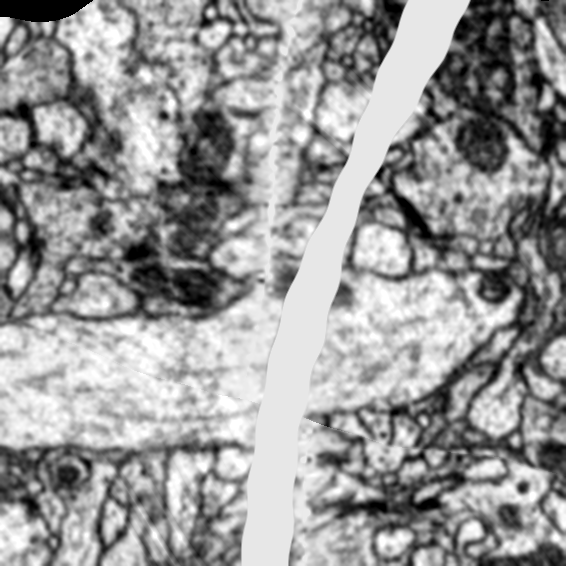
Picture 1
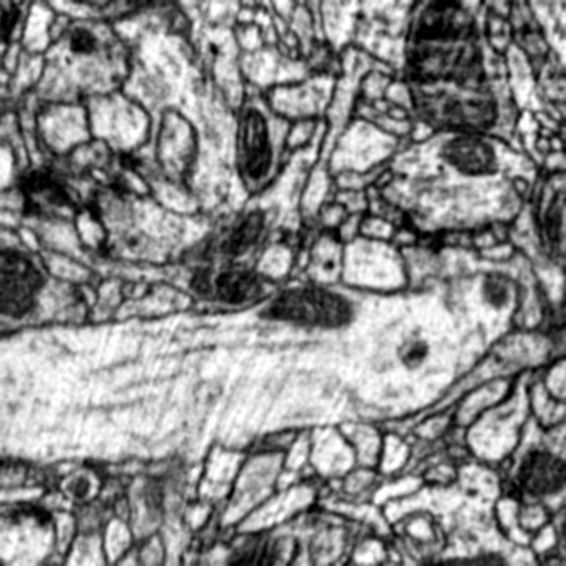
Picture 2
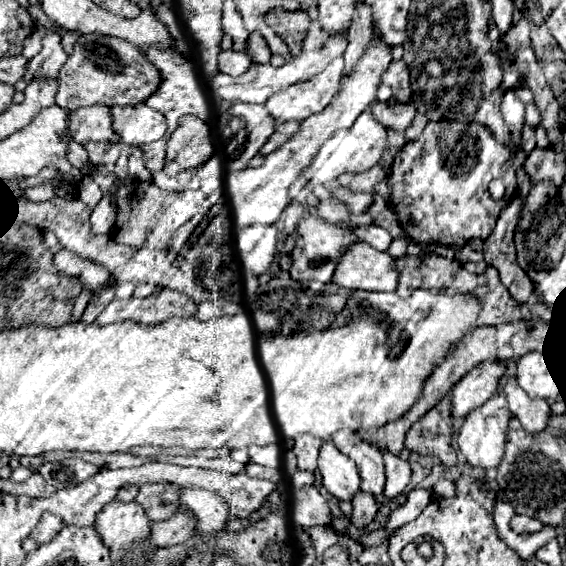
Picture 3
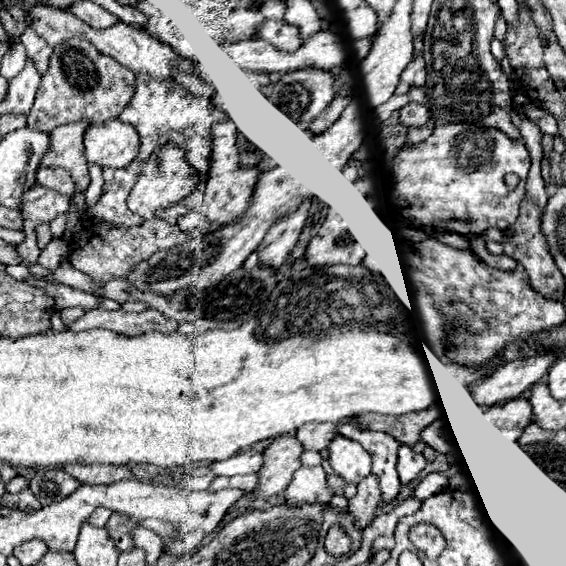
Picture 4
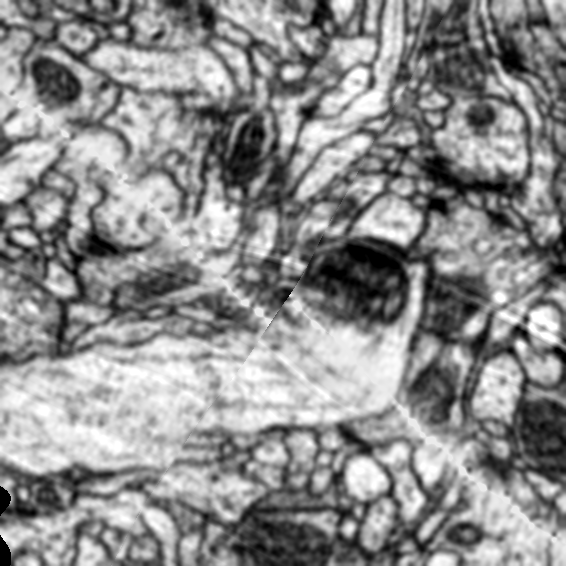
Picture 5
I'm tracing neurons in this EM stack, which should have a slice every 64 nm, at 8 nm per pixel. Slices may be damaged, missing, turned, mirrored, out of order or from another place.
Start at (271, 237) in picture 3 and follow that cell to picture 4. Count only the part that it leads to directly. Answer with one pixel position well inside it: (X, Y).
(284, 235)

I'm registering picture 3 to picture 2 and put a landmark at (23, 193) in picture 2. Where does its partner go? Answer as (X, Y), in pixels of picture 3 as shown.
(49, 184)

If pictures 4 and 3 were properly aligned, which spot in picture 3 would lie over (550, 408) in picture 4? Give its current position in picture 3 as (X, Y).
(527, 410)

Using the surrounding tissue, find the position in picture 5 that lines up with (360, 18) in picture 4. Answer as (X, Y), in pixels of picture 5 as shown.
(358, 52)

